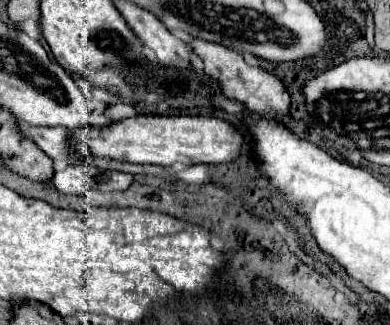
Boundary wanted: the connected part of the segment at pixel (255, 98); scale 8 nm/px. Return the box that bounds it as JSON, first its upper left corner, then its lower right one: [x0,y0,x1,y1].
[189,39,291,117]

